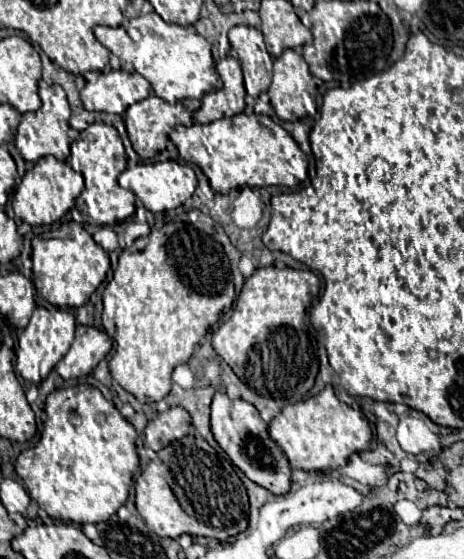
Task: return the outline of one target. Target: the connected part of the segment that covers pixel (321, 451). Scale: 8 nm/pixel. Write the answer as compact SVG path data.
M326 385L324 391L320 391L318 395L310 397L306 401L300 401L300 403L294 403L294 405L286 405L282 409L282 413L276 419L270 421L270 435L278 443L278 447L286 453L286 457L290 459L292 469L302 469L302 471L334 471L334 469L344 467L352 453L374 449L372 429L370 429L370 423L366 421L364 413L348 407L346 403L342 403L334 395L332 385Z

